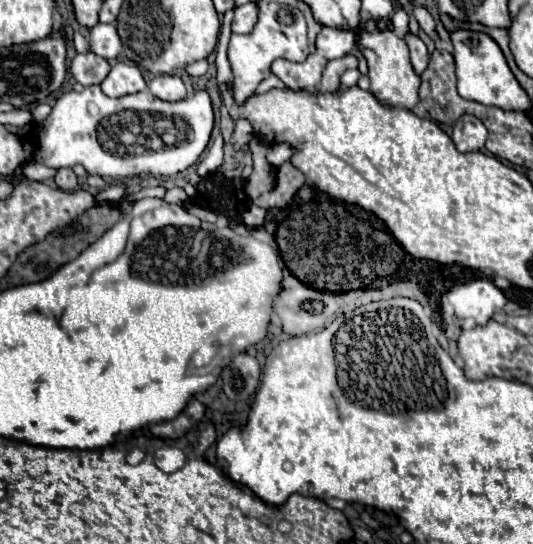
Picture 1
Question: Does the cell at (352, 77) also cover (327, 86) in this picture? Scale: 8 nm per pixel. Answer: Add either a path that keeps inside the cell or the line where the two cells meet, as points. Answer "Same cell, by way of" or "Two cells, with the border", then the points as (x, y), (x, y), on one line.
Two cells, with the border (338, 90), (341, 84), (340, 78), (342, 77), (342, 74), (346, 70), (358, 67)

